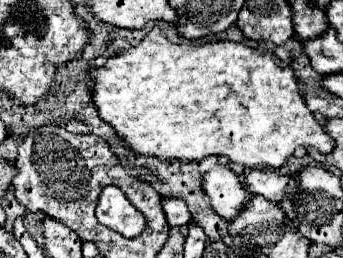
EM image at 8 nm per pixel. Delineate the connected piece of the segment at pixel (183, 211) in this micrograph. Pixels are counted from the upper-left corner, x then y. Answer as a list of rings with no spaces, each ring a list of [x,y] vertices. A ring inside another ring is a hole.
[[[164,198],[162,200],[162,208],[168,220],[168,226],[182,226],[182,224],[190,224],[192,216],[184,204],[184,200],[178,198]]]

